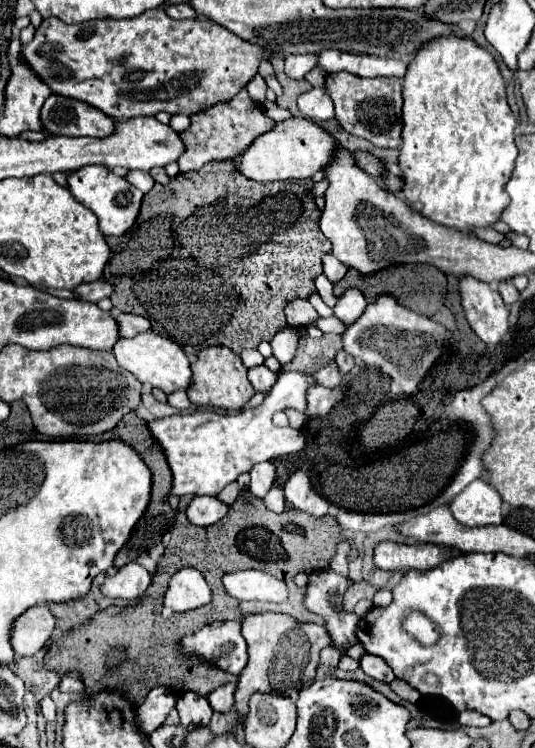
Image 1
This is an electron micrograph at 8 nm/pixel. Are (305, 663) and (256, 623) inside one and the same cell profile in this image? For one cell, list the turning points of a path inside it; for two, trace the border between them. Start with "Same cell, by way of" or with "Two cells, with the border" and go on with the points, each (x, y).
Same cell, by way of (284, 649)

